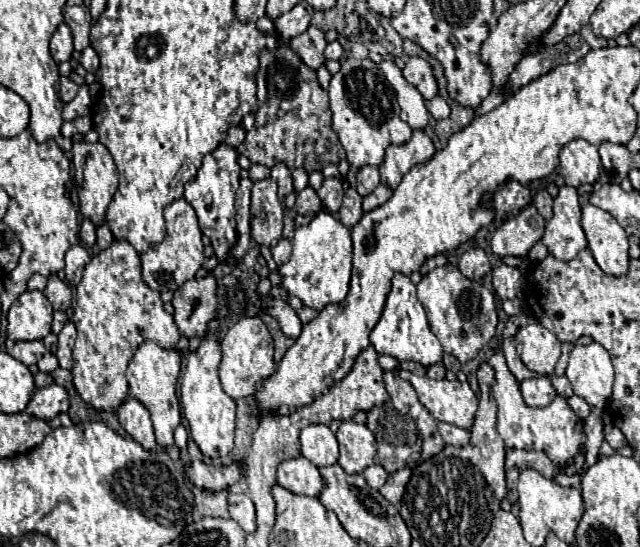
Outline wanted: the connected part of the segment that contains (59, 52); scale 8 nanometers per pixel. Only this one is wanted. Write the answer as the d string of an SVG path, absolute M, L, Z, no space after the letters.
M61 23L55 35L51 37L51 57L55 59L55 63L63 63L63 61L69 61L71 53L73 53L71 29L65 23Z

